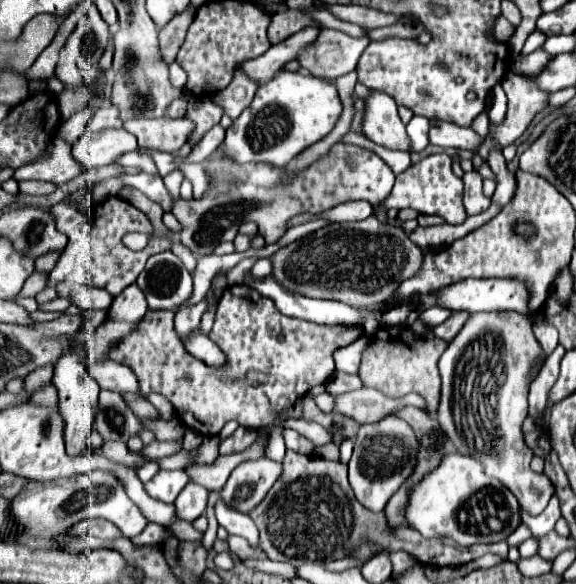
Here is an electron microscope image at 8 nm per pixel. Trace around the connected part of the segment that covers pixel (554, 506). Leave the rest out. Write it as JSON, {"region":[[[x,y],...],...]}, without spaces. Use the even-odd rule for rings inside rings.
{"region":[[[556,493],[552,495],[548,506],[541,514],[529,515],[527,511],[521,513],[523,523],[531,529],[531,533],[533,533],[535,537],[539,537],[541,533],[549,533],[549,529],[553,529],[560,518],[560,502]]]}

